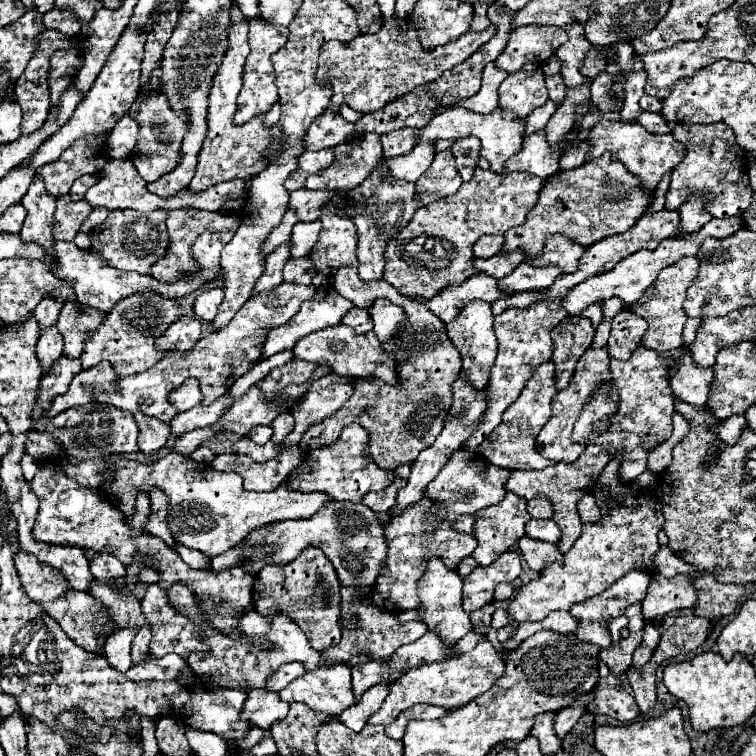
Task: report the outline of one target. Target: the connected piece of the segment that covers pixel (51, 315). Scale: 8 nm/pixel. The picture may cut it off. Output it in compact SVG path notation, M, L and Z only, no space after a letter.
M46 296L46 298L36 306L36 310L34 310L40 328L54 326L56 320L58 320L58 314L60 314L60 308L62 308L62 306L64 306L64 302L56 300L54 296Z

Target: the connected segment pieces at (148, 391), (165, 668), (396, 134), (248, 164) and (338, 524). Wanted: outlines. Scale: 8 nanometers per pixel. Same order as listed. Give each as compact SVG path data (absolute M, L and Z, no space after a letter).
M280 284L276 292L262 292L252 296L230 320L228 326L204 336L198 340L198 344L184 352L168 352L160 364L152 366L146 372L132 374L126 378L120 378L120 392L96 392L96 402L112 404L128 412L144 412L148 416L156 416L164 422L168 422L174 414L178 414L166 400L168 392L184 382L184 378L198 378L200 386L204 388L204 404L212 404L218 396L226 394L228 388L250 370L250 364L262 356L262 344L268 336L268 330L286 324L300 308L300 304L308 298L312 298L316 292L314 286L298 286L298 284Z
M152 654L142 656L138 664L134 664L126 676L130 680L142 682L142 680L178 680L180 672L186 670L188 664L176 654L166 654L162 658L156 658Z
M400 128L390 134L382 134L380 142L382 142L386 158L404 156L416 146L416 132L410 132L410 128Z
M232 8L232 18L236 20L236 28L228 32L228 52L214 76L212 90L210 90L210 106L208 106L208 136L204 140L204 146L198 156L198 168L196 174L190 182L190 190L200 192L208 186L214 186L218 182L228 182L228 180L250 180L260 170L266 168L266 164L260 164L260 156L264 156L264 148L268 148L268 140L272 136L272 128L264 126L264 114L254 116L250 122L236 126L234 124L234 114L238 110L236 98L242 90L242 70L246 56L250 54L248 46L248 20L242 16L240 10Z
M332 502L328 508L322 508L308 520L284 520L272 528L258 528L250 532L240 566L244 566L248 572L258 572L264 564L286 564L288 560L294 560L308 544L320 546L336 568L342 586L354 588L358 594L364 594L374 586L388 552L384 526L368 506Z

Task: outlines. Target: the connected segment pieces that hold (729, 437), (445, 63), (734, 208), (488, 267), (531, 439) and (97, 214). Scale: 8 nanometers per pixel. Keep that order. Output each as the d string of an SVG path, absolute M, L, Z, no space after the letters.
M736 414L736 416L728 418L726 422L718 424L714 430L718 430L718 434L720 434L720 438L724 438L724 442L736 442L742 428L746 428L746 426L748 426L746 418L742 414Z
M386 18L380 32L376 34L360 34L350 42L326 42L320 50L320 66L316 74L322 84L332 84L334 94L328 108L338 112L340 104L346 102L350 108L362 114L380 110L388 100L396 100L412 92L416 86L436 80L444 70L462 64L494 36L494 30L494 26L486 28L484 32L470 30L450 44L438 46L434 50L424 50L410 20Z
M718 122L718 124L676 124L672 130L674 138L686 146L684 160L672 170L670 188L666 192L666 210L678 210L680 204L690 194L710 194L708 210L716 218L732 218L740 216L752 200L752 190L748 186L748 176L744 172L744 150L728 152L736 146L734 132Z
M500 252L500 254L492 256L492 258L476 258L474 260L474 268L476 268L476 272L492 276L492 278L498 280L498 278L508 276L522 260L524 260L522 252L510 252L508 256L504 256Z
M544 362L538 366L538 370L532 374L532 378L524 384L518 400L514 404L510 404L510 408L504 412L502 422L482 444L478 444L476 452L490 458L490 462L496 466L514 468L514 470L516 468L518 470L542 470L546 466L556 464L556 462L544 460L544 456L540 456L540 452L536 450L536 436L538 436L540 428L546 424L548 416L552 414L550 402L552 402L554 394L556 394L556 388L552 388L552 362Z
M96 206L94 210L92 210L92 214L88 216L88 220L84 220L84 224L82 224L82 232L90 232L90 230L94 230L96 226L100 226L104 220L106 220L106 216L108 216L108 208L104 208L104 206Z

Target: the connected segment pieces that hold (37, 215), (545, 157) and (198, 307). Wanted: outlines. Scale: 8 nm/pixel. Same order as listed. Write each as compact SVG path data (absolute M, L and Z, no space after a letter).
M40 176L32 178L32 184L28 186L28 192L24 194L22 204L28 212L22 224L22 238L26 242L38 242L50 252L54 246L52 220L56 210L56 198L46 192L44 180Z
M544 130L526 138L524 148L518 154L514 154L512 158L508 158L504 170L506 172L528 172L528 174L536 174L544 180L548 176L552 176L556 170L560 170L558 158L552 156L552 152L548 152L548 142L544 140Z
M212 288L202 292L194 302L194 314L198 320L214 320L218 314L218 306L222 304L224 292L220 288Z

